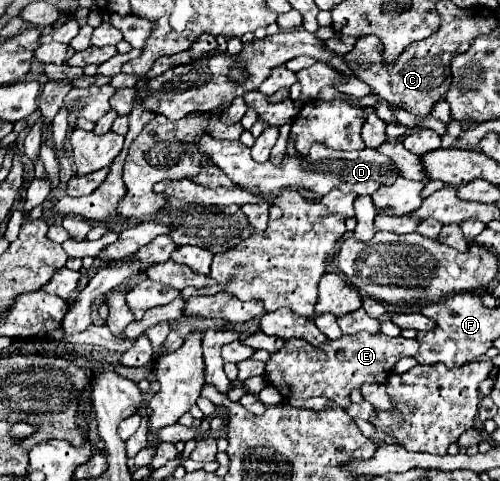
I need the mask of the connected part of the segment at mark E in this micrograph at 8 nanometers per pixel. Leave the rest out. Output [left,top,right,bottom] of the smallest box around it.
[265,331,417,407]

